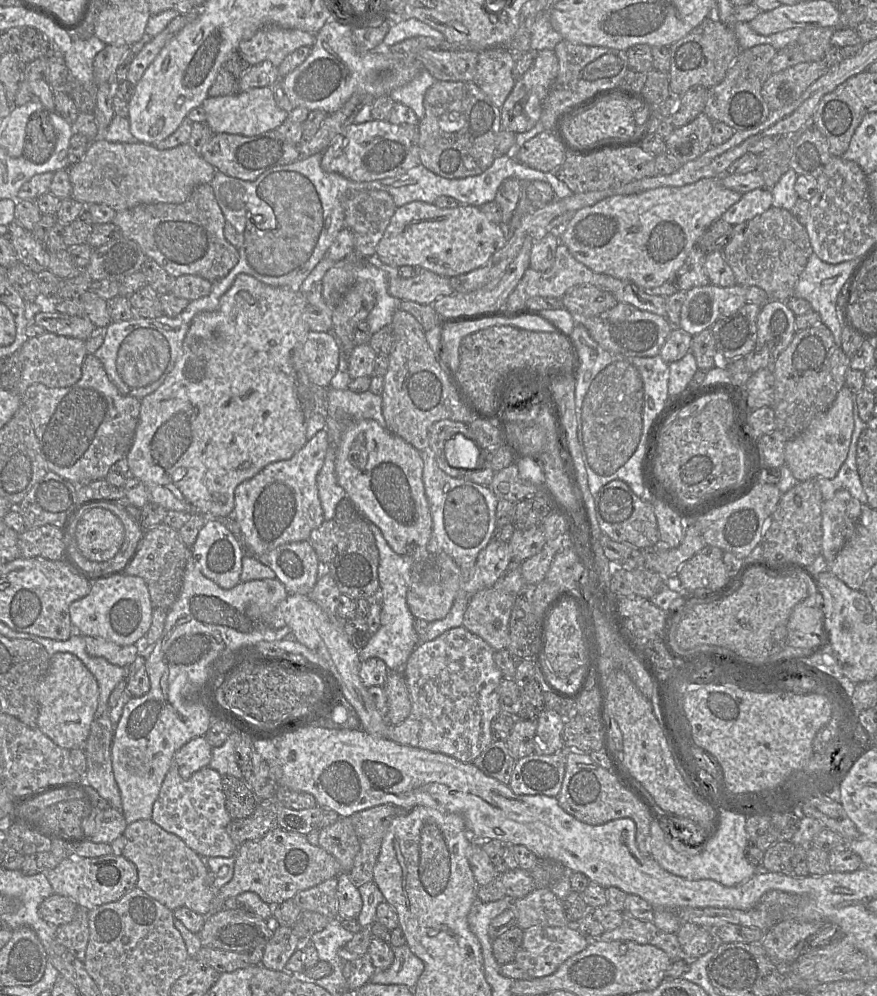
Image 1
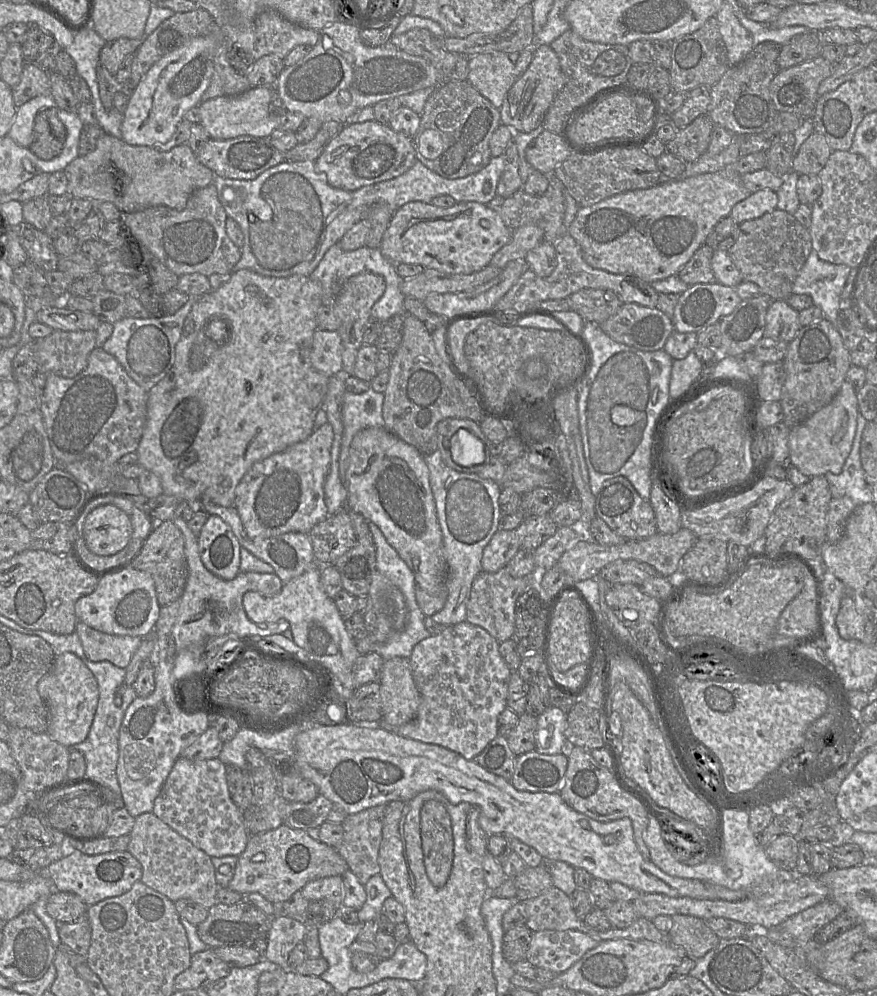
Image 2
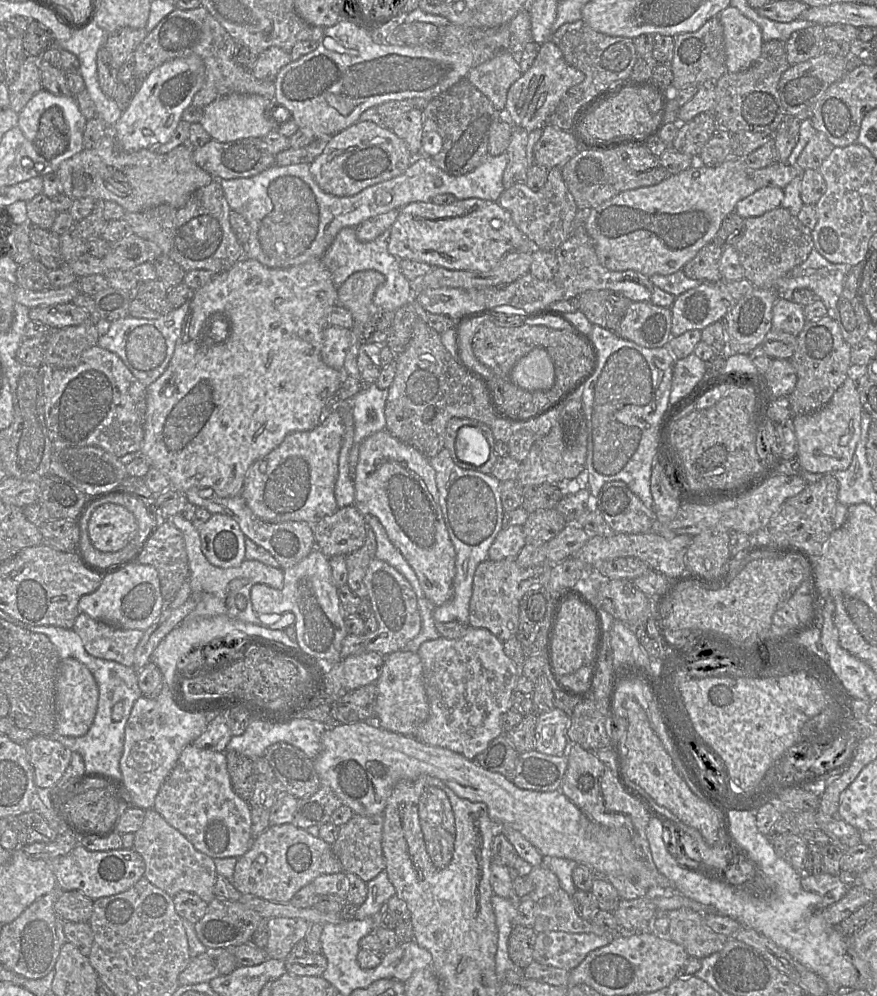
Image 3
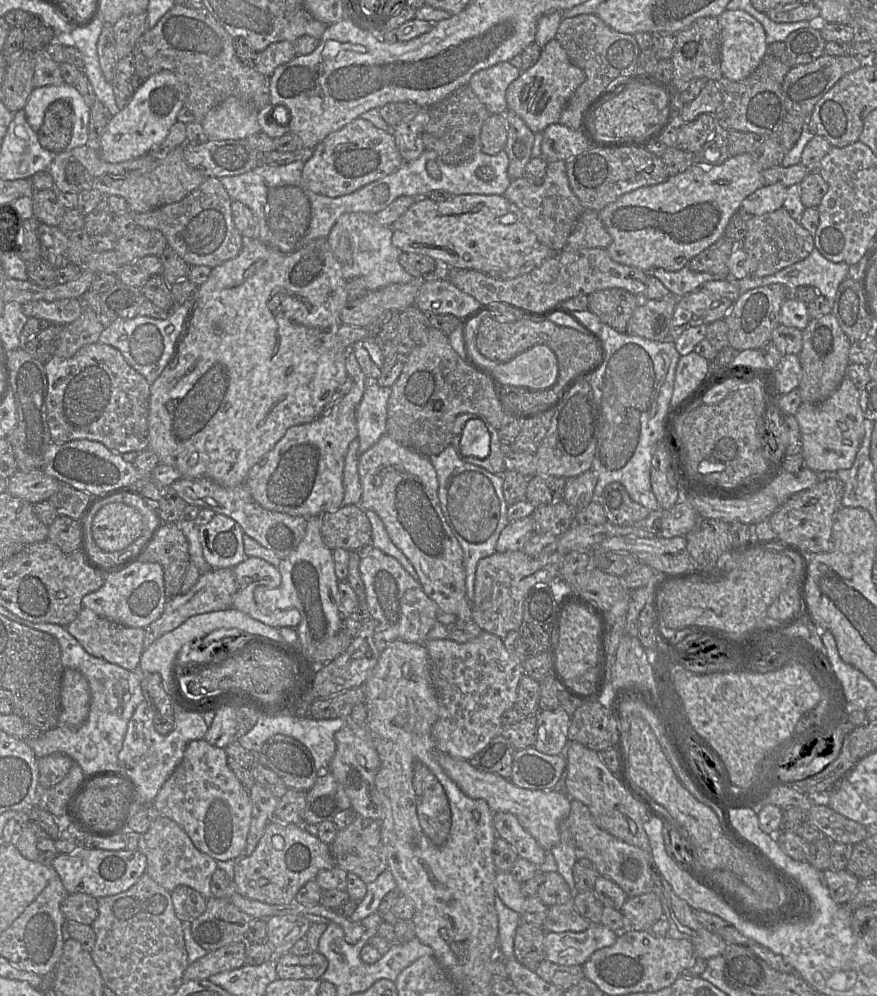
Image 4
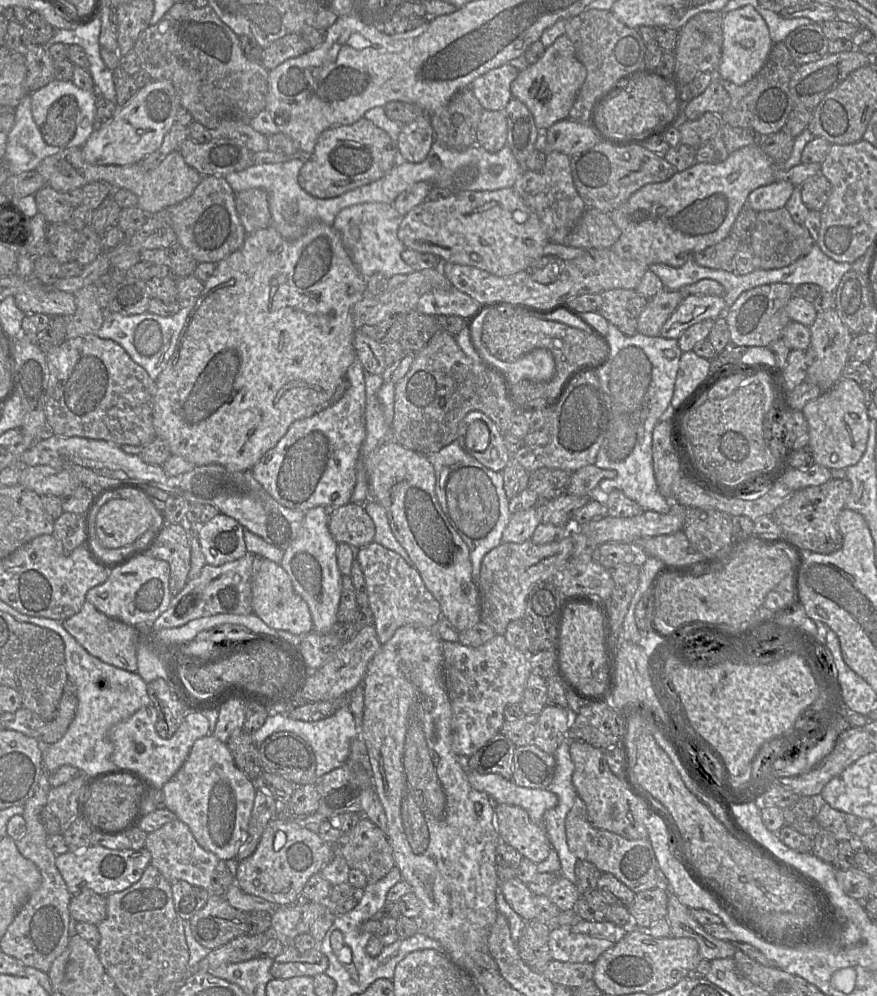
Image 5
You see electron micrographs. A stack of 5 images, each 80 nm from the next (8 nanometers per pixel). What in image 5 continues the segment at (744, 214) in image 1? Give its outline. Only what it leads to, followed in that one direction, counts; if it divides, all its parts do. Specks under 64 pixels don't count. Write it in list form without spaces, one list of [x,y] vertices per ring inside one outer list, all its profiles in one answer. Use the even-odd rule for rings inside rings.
[[[774,181],[753,190],[747,198],[747,206],[756,212],[777,210],[785,207],[794,185],[786,181]]]

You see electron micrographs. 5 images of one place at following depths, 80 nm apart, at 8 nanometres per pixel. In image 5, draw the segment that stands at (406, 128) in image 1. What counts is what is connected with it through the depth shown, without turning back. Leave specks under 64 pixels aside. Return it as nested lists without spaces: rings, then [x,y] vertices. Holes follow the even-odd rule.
[[[362,117],[351,125],[326,129],[298,175],[302,189],[321,199],[334,198],[383,177],[397,162],[396,145],[386,131]]]

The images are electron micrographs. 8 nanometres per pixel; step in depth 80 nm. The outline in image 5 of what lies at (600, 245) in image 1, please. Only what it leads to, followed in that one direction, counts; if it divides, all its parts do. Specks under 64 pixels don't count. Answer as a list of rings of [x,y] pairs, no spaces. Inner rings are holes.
[[[758,143],[742,147],[719,163],[697,163],[676,172],[664,182],[647,184],[633,193],[626,203],[609,213],[621,235],[611,250],[621,258],[637,261],[646,267],[665,264],[680,267],[702,250],[713,246],[730,233],[742,209],[747,206],[749,194],[758,187],[774,181],[774,162],[763,152]]]

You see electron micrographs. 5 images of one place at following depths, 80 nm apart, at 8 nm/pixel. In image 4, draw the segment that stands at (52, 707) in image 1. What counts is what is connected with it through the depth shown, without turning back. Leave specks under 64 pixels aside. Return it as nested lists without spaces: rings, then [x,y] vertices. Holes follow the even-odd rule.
[[[65,669],[61,679],[59,725],[79,727],[89,713],[90,690],[85,676]]]

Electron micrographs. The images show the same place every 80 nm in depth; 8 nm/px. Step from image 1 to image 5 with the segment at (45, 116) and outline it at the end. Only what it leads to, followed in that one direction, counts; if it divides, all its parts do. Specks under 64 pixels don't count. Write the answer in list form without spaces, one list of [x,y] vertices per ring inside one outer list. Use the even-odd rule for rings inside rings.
[[[65,96],[54,102],[46,115],[46,120],[39,127],[44,141],[59,148],[67,147],[74,138],[81,110],[76,98]]]

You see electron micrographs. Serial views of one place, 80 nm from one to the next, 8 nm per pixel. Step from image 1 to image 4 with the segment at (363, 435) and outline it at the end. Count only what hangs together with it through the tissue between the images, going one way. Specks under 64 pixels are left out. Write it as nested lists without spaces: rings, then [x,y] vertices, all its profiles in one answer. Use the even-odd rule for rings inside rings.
[[[386,433],[382,435],[373,446],[371,446],[368,450],[361,454],[358,463],[358,474],[362,486],[362,497],[360,501],[360,506],[364,510],[374,511],[381,518],[392,542],[406,555],[406,557],[413,565],[416,573],[419,576],[419,582],[422,585],[424,592],[428,595],[428,597],[430,597],[433,601],[437,603],[441,612],[454,614],[458,618],[458,620],[472,620],[471,601],[469,601],[466,593],[464,553],[460,543],[454,536],[443,515],[438,497],[438,478],[436,470],[431,464],[429,457],[421,454],[416,450],[401,445]]]

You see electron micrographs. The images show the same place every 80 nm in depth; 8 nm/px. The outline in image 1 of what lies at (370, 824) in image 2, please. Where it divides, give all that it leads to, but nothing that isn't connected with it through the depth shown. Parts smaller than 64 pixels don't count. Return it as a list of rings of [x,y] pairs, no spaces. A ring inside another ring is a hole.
[[[382,804],[362,810],[351,815],[352,824],[355,833],[359,839],[360,850],[355,857],[353,867],[349,872],[349,876],[356,887],[360,887],[373,880],[374,867],[376,865],[383,837],[391,823],[391,821],[398,815],[407,810],[397,807],[392,804]]]

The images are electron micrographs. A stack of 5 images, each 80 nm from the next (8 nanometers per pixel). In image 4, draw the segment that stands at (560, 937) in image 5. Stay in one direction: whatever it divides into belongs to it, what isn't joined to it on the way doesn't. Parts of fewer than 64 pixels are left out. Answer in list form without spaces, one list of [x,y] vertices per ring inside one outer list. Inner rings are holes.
[[[592,924],[582,932],[546,932],[544,937],[545,960],[564,966],[583,965],[597,950],[613,945],[618,933]]]

